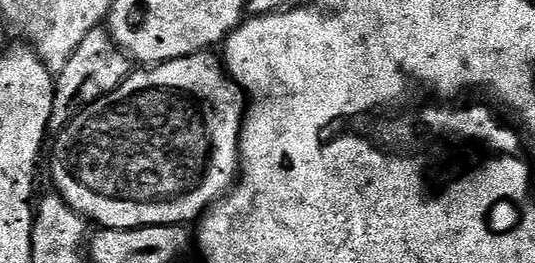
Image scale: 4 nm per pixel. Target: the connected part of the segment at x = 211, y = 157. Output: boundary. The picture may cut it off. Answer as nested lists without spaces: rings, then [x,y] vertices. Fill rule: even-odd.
[[[216,54],[186,55],[132,70],[113,93],[93,101],[56,134],[59,136],[55,144],[49,147],[54,194],[60,195],[84,219],[99,223],[95,225],[100,228],[190,224],[190,219],[198,220],[235,186],[241,170],[239,134],[244,118],[245,93],[227,74]]]

